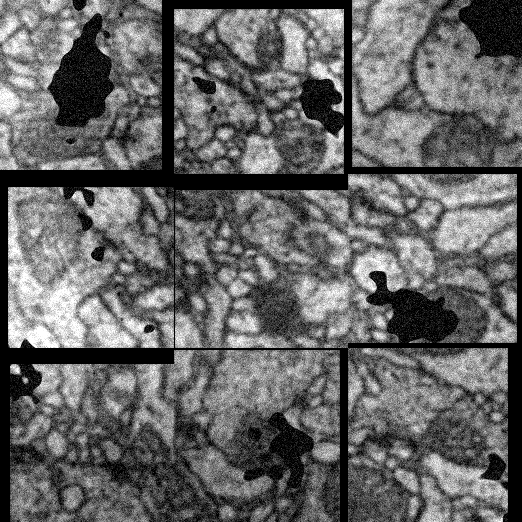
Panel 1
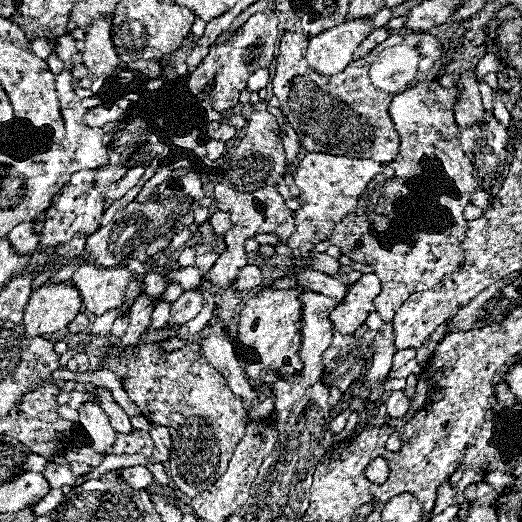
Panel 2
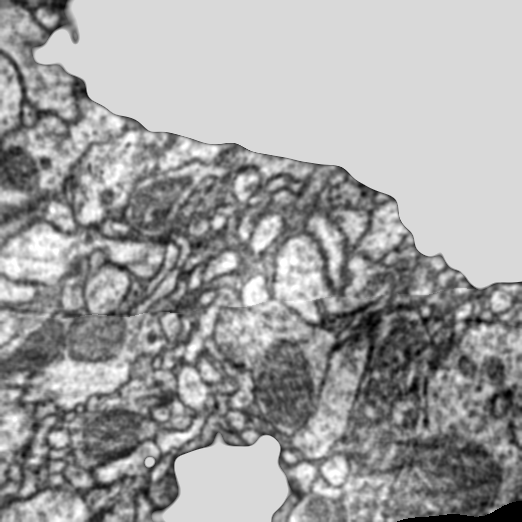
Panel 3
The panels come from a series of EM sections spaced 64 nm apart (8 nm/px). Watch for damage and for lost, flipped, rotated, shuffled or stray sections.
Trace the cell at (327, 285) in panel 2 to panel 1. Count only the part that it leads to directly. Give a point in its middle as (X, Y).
(162, 295)

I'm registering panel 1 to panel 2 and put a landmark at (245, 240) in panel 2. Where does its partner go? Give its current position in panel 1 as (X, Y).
(200, 267)

